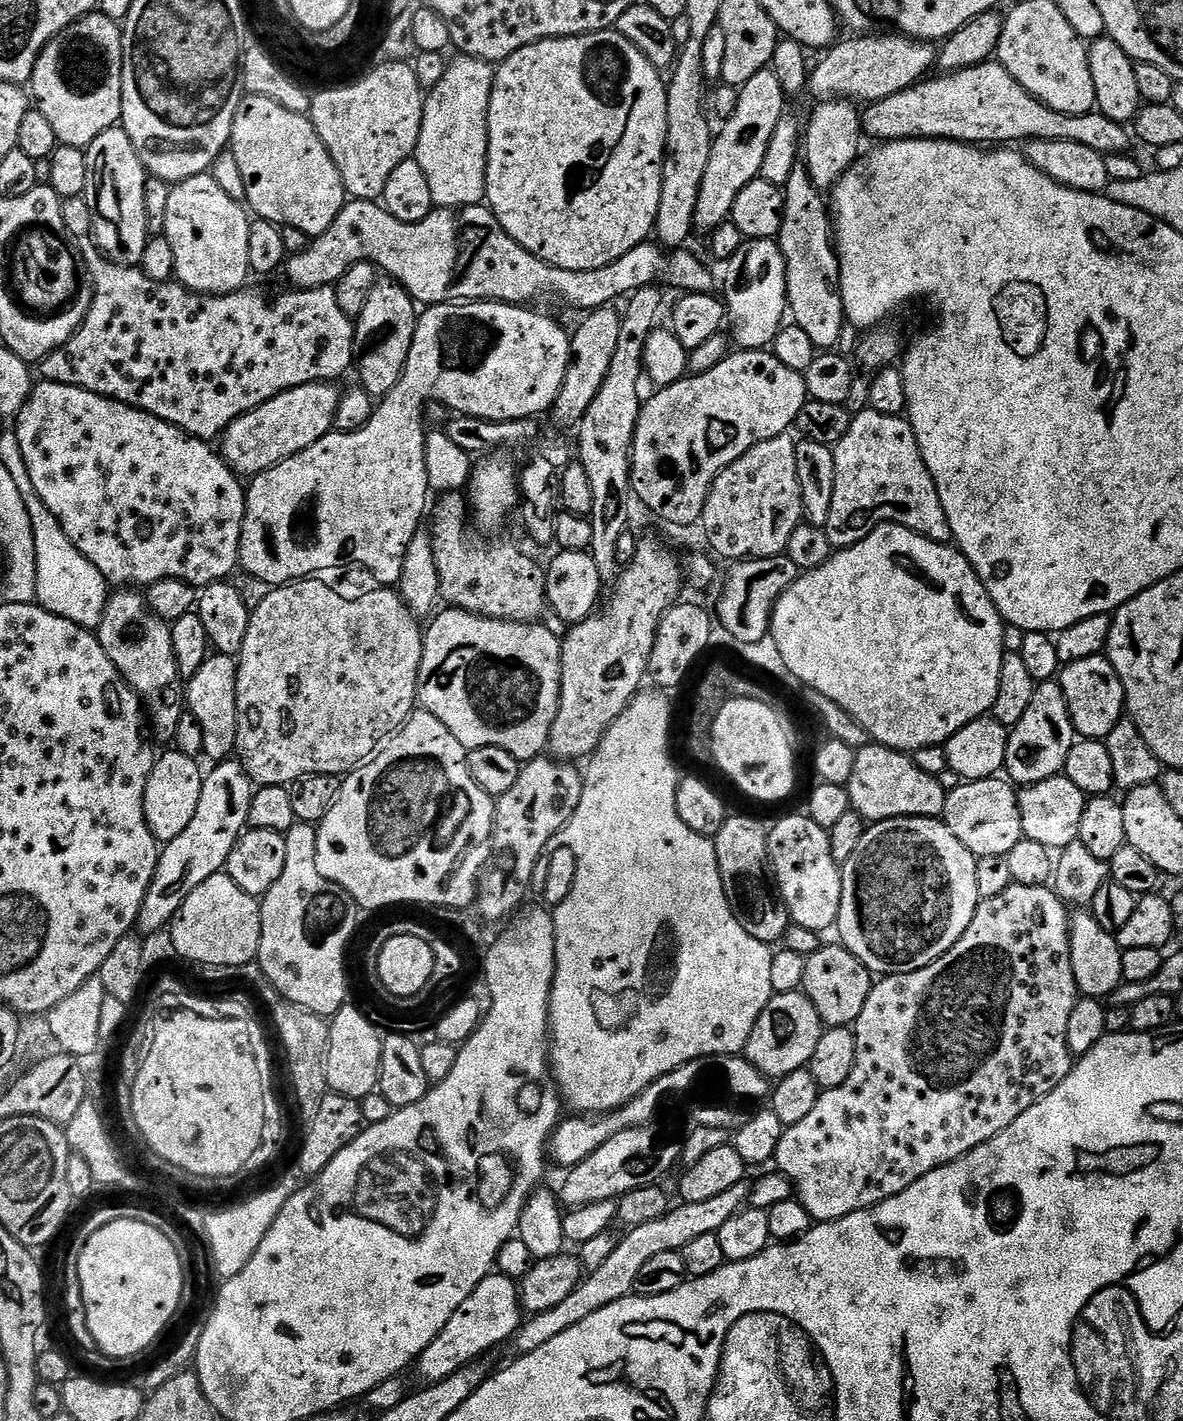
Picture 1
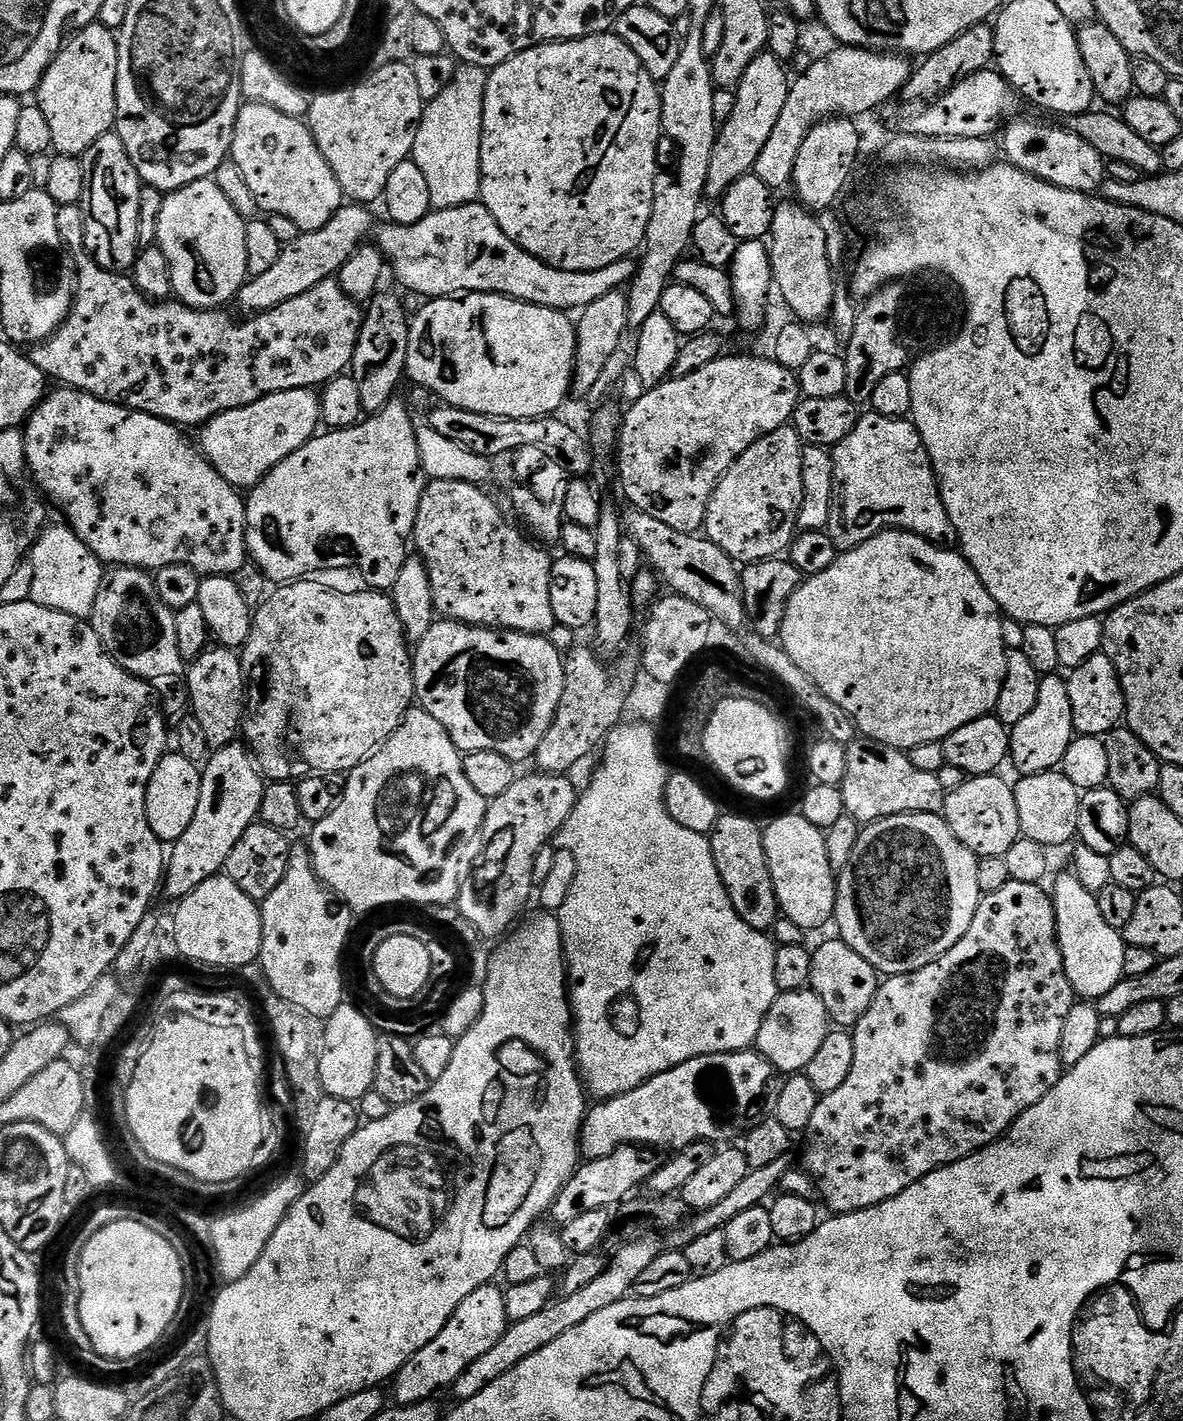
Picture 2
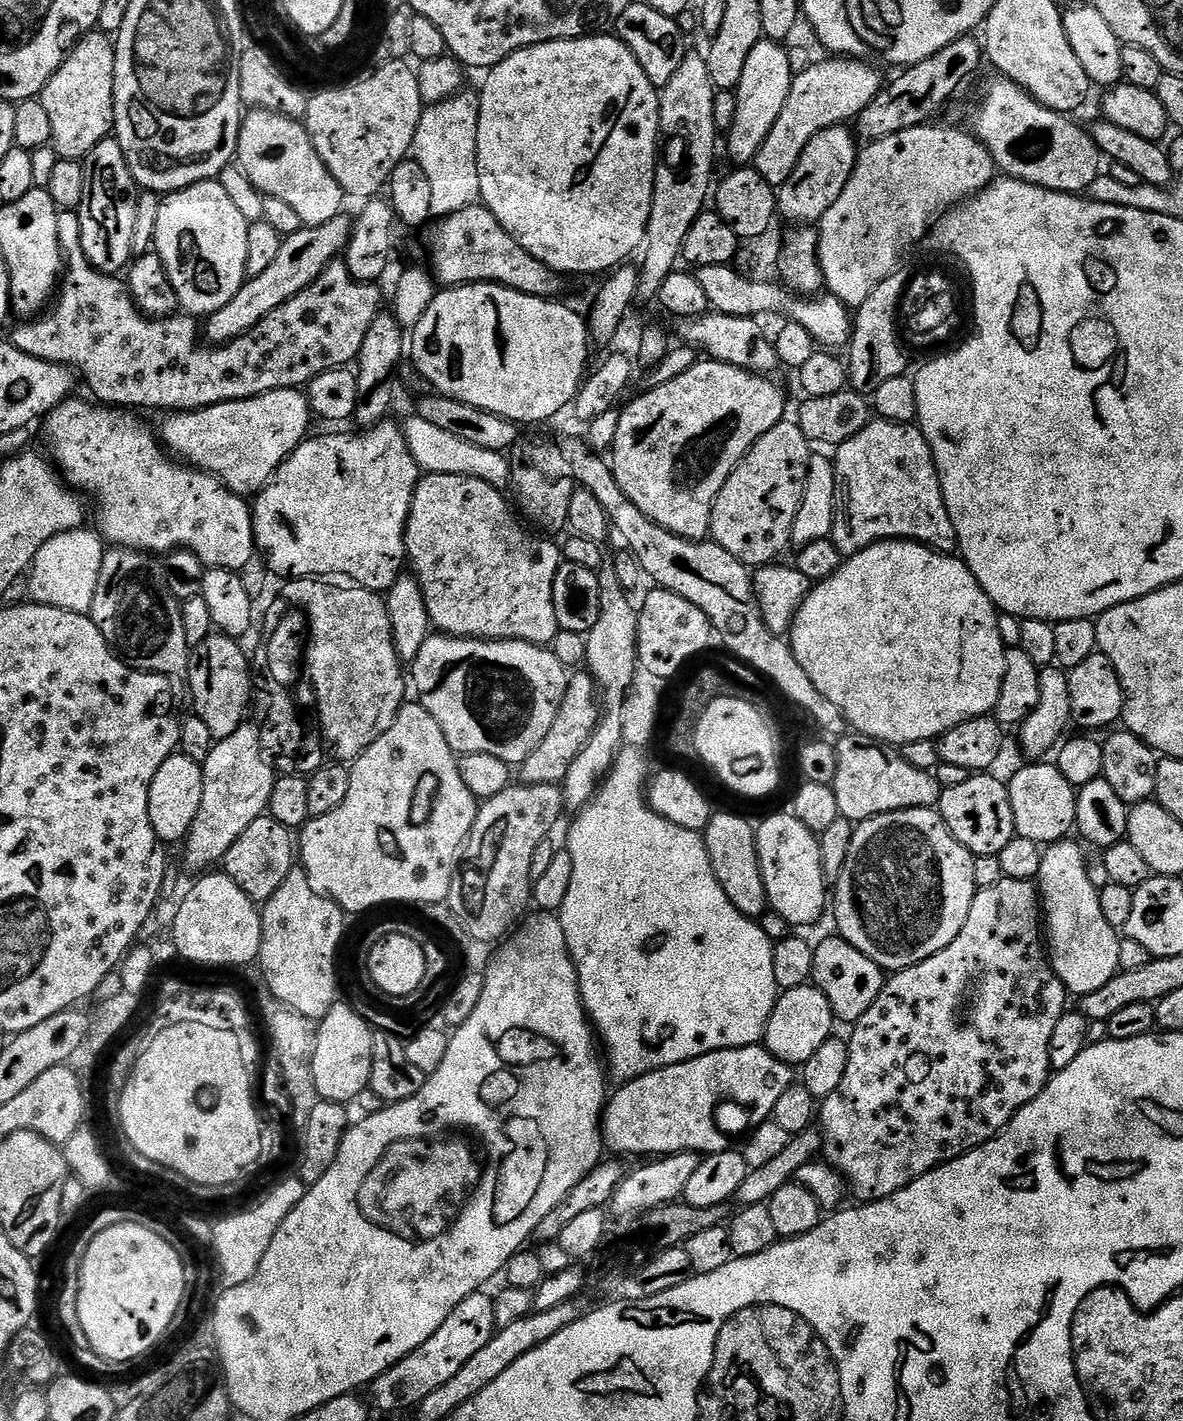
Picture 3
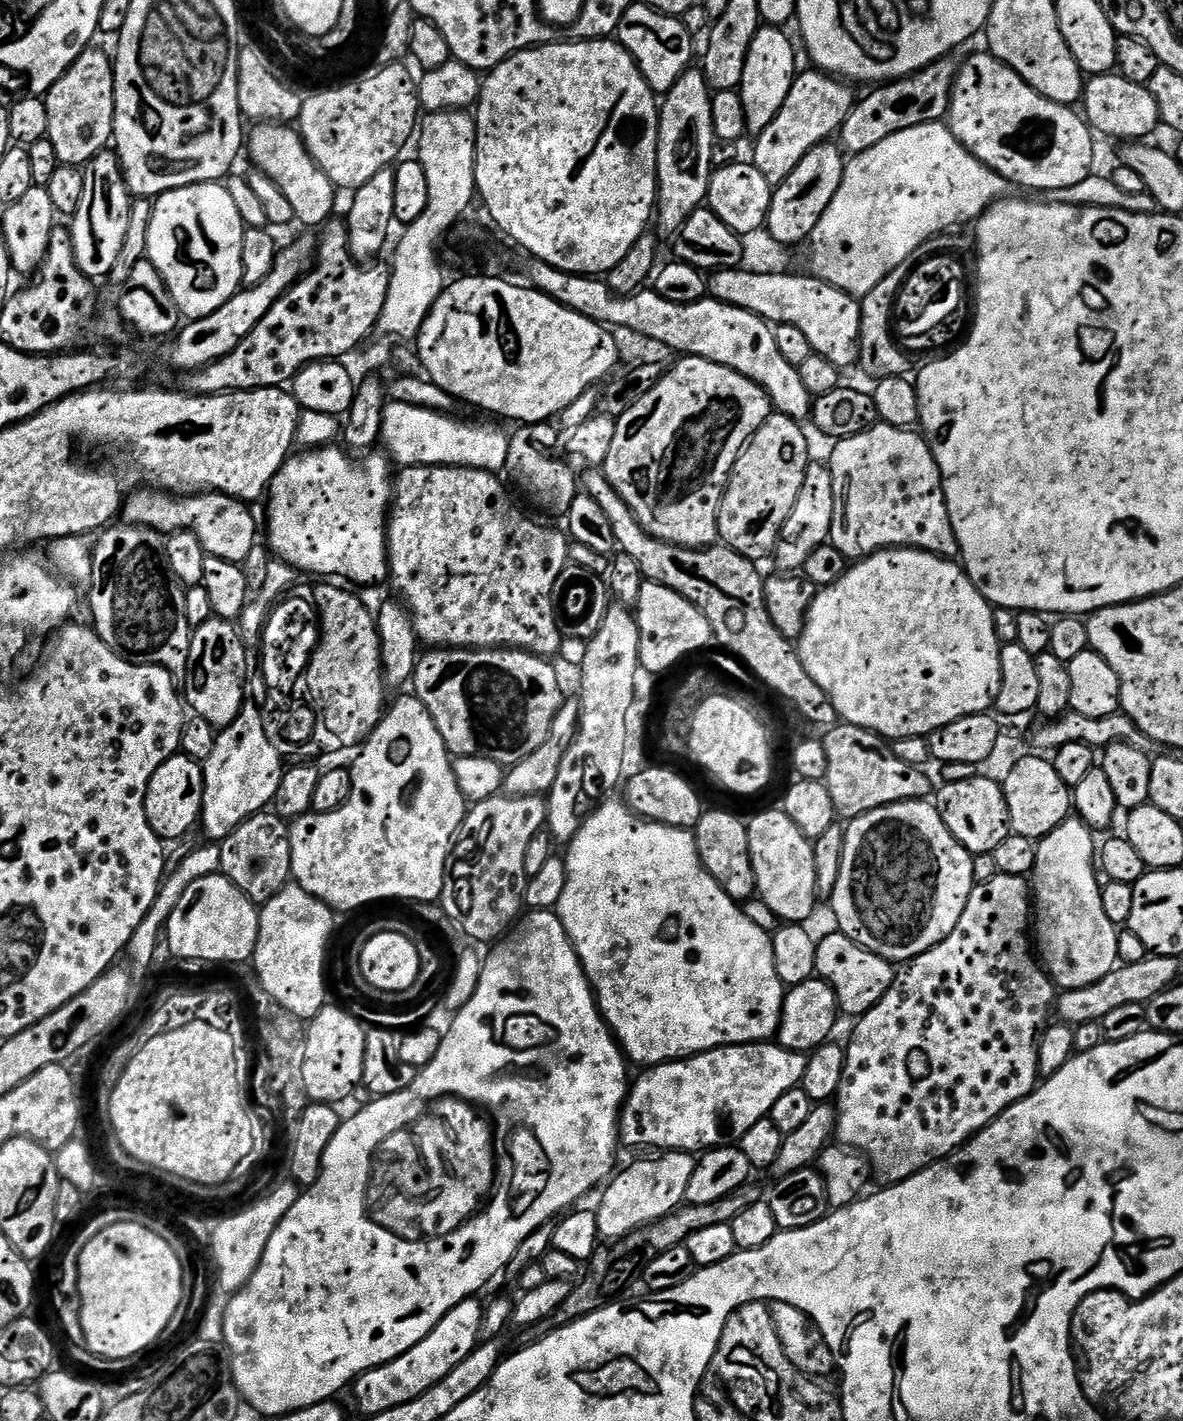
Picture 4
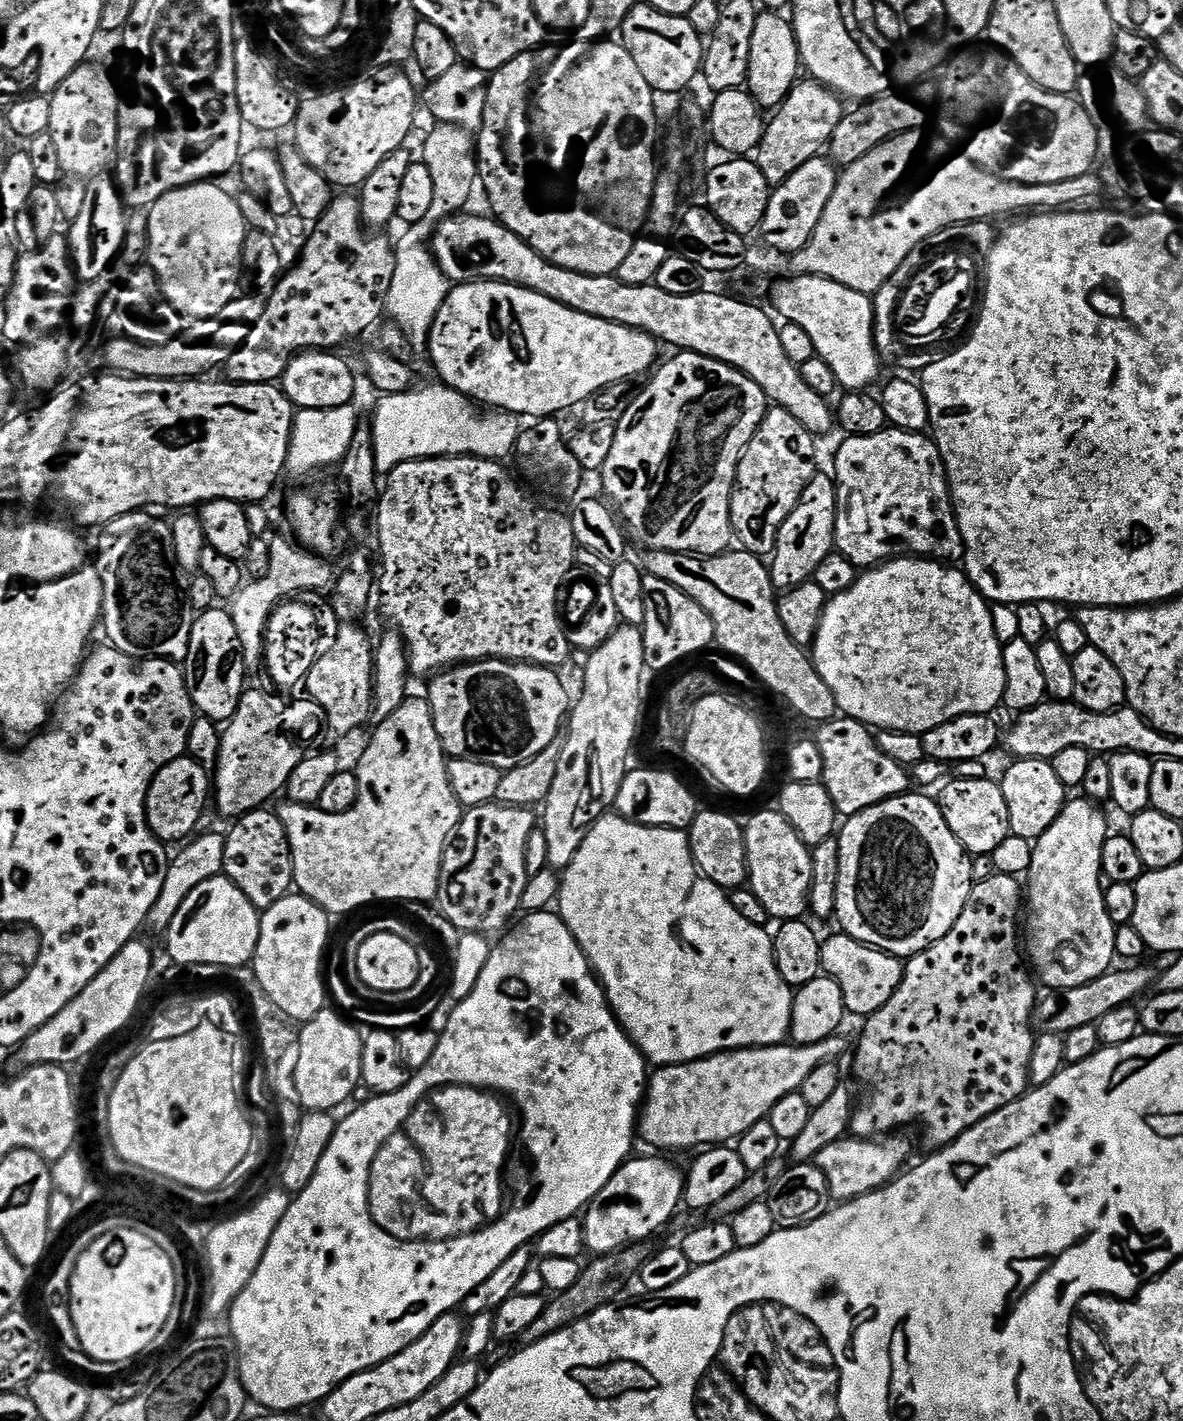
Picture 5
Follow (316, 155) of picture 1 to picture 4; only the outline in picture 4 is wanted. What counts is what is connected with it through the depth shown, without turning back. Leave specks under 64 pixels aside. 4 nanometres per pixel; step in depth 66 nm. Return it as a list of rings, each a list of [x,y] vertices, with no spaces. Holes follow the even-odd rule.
[[[261,124],[251,129],[246,140],[246,152],[252,155],[257,169],[263,170],[276,181],[276,185],[290,198],[294,214],[299,223],[323,226],[333,215],[338,189],[331,178],[316,165],[316,159],[308,152],[304,140],[295,127],[287,124]]]

